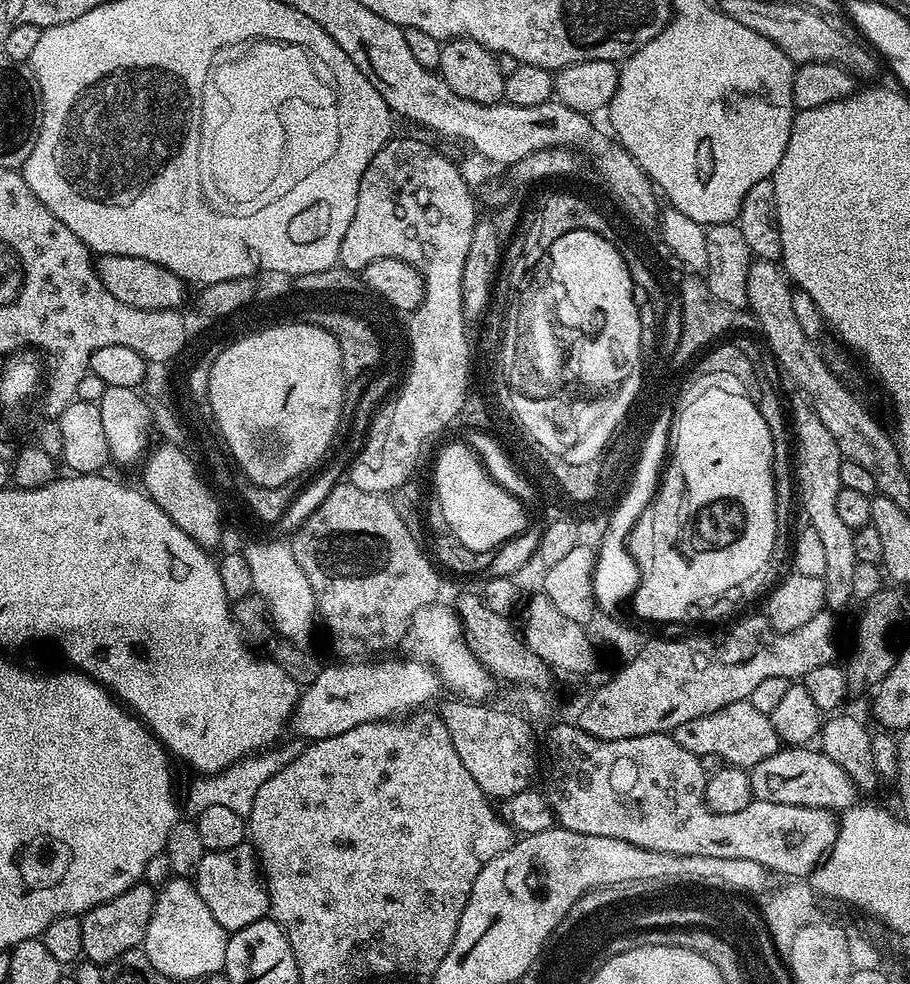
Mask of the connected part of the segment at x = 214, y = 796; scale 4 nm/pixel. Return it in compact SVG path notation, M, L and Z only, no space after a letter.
M294 736L291 739L291 742L283 741L259 754L244 757L243 760L224 768L220 772L193 777L194 780L188 788L186 798L184 800L183 797L182 800L183 807L185 804L189 813L187 815L195 818L200 816L207 807L225 806L239 816L246 818L250 810L253 809L255 795L258 794L259 787L305 752L307 743L301 737Z

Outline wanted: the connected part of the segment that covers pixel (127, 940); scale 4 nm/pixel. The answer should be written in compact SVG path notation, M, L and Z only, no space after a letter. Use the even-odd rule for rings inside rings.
M141 882L130 886L130 890L126 890L85 912L80 917L83 959L103 966L114 958L126 954L126 950L140 948L144 942L146 930L150 926L150 918L154 914L157 895L157 889Z

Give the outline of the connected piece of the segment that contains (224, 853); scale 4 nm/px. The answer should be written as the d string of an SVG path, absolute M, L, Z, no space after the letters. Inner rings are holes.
M245 842L230 850L205 851L198 865L194 883L202 902L210 906L210 914L231 934L265 919L269 915L268 890L255 848Z

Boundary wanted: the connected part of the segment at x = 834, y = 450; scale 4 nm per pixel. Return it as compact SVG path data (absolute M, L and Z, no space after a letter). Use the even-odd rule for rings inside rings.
M794 393L790 404L790 426L794 439L794 486L796 496L808 516L807 523L818 533L825 549L826 570L824 581L824 603L834 612L840 612L853 601L854 586L854 542L853 529L842 521L838 513L838 494L841 486L841 462L843 456L838 450L834 436L826 429L812 404L801 393Z

